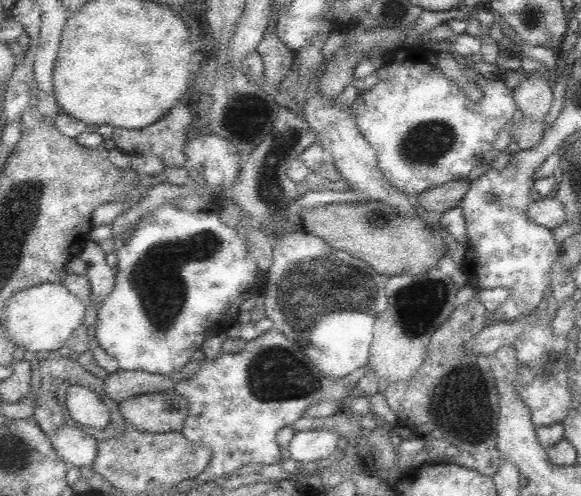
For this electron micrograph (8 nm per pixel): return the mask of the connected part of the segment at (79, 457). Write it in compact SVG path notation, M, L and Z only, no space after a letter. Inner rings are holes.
M65 424L49 437L54 450L63 458L68 469L78 466L86 471L96 460L99 441L81 426Z

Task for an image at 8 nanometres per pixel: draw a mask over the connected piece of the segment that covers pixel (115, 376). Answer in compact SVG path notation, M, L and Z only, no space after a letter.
M118 369L105 379L104 391L108 398L119 403L139 394L173 391L174 386L170 375Z

